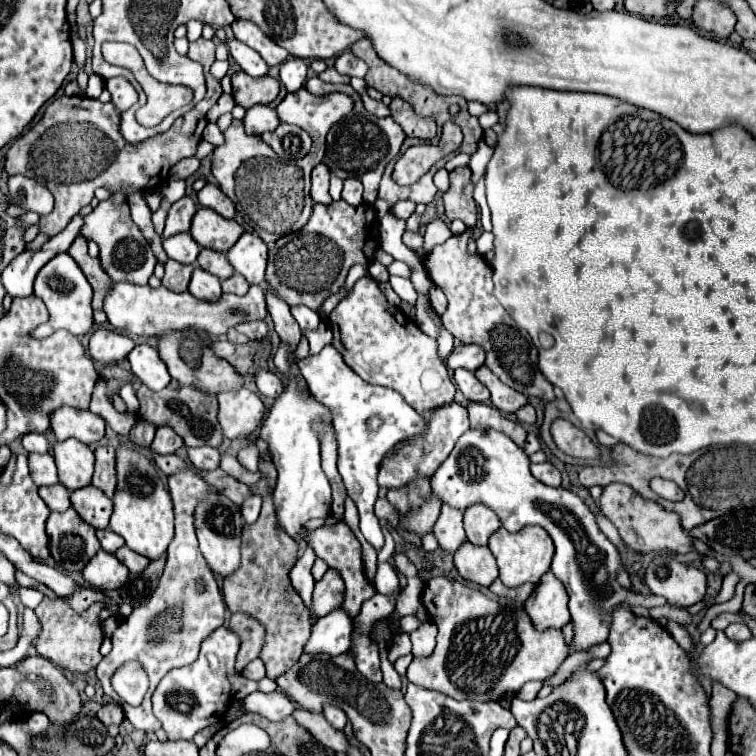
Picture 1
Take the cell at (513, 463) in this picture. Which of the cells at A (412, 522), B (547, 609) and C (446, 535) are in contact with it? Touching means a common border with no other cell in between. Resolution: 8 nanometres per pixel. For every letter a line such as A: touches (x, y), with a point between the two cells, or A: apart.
A: touches (437, 497)
B: touches (566, 592)
C: touches (452, 507)

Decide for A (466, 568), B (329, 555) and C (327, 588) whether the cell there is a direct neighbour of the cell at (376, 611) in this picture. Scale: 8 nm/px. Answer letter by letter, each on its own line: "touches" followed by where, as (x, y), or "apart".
A: apart
B: touches (363, 602)
C: apart

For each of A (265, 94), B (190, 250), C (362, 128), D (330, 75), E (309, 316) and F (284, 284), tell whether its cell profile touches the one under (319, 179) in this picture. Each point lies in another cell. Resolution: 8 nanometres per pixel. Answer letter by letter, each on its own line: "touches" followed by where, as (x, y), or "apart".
A: apart
B: apart
C: touches (326, 166)
D: apart
E: apart
F: touches (324, 204)

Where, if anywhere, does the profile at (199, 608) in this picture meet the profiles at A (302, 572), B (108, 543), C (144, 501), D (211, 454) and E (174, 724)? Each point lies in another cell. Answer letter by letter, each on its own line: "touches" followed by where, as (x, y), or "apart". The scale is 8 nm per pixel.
A: apart
B: apart
C: touches (173, 516)
D: touches (194, 466)
E: touches (175, 668)

